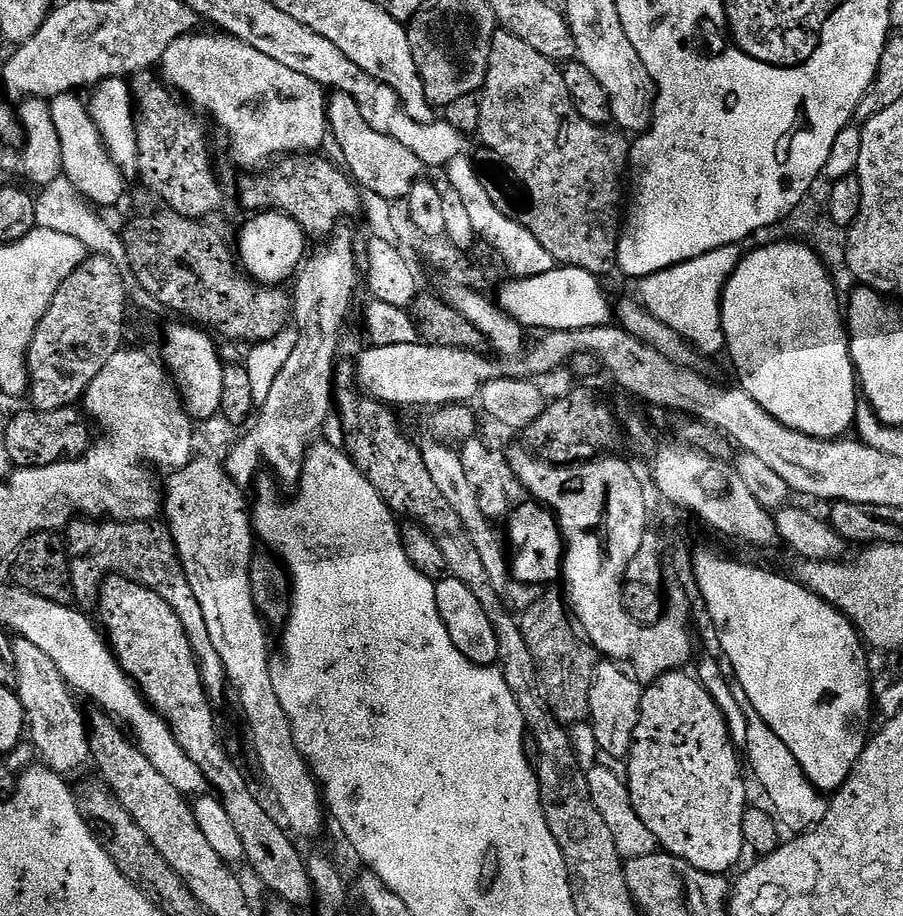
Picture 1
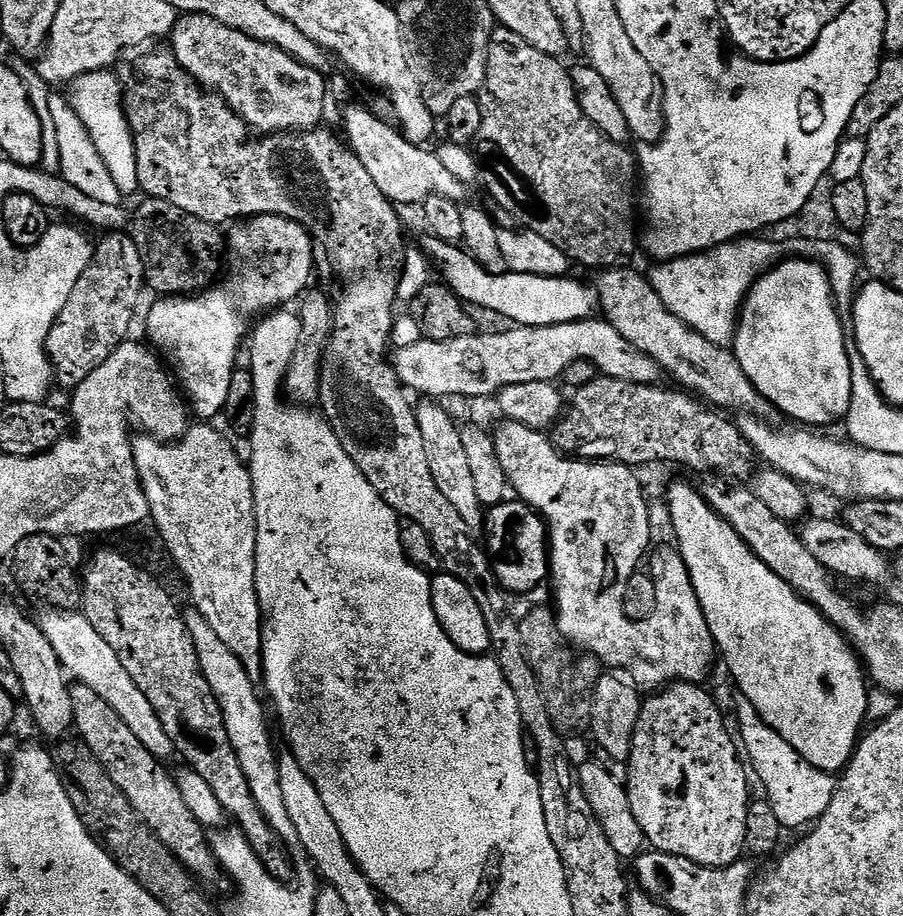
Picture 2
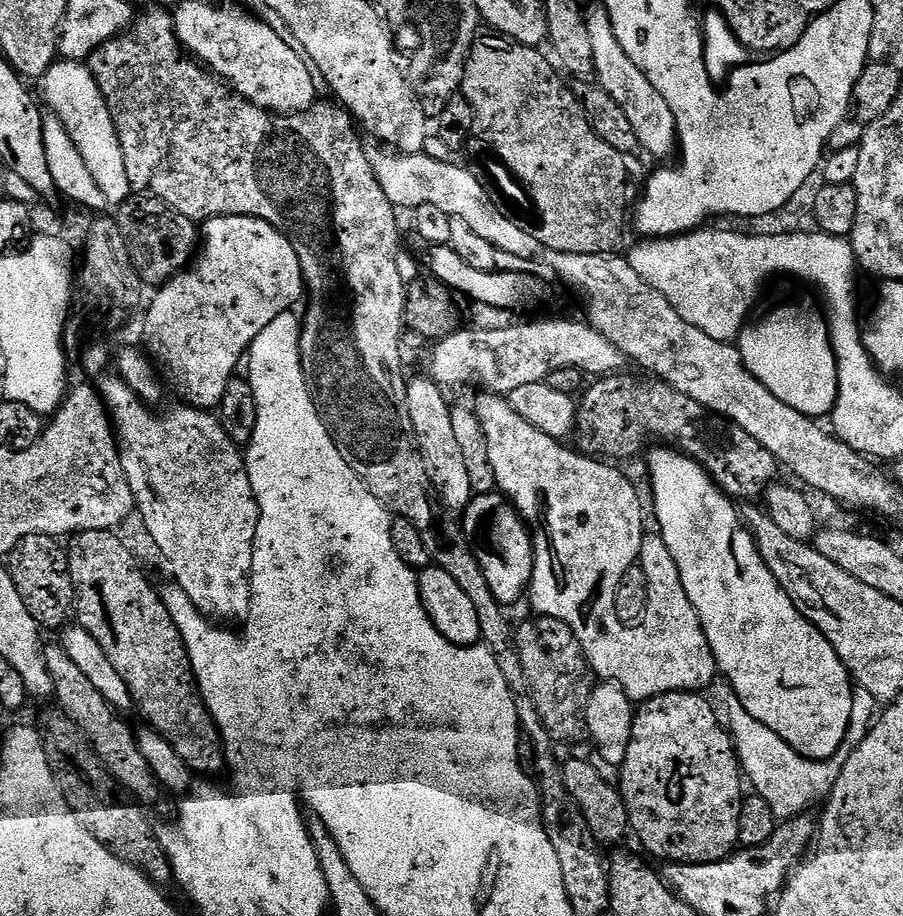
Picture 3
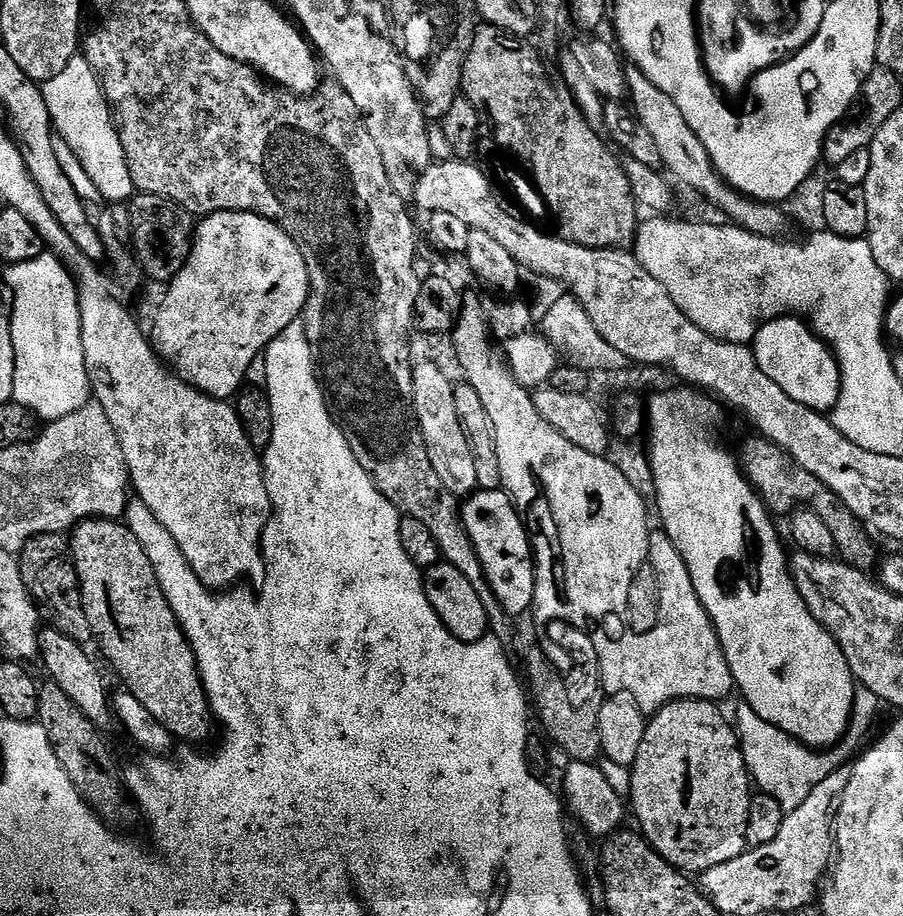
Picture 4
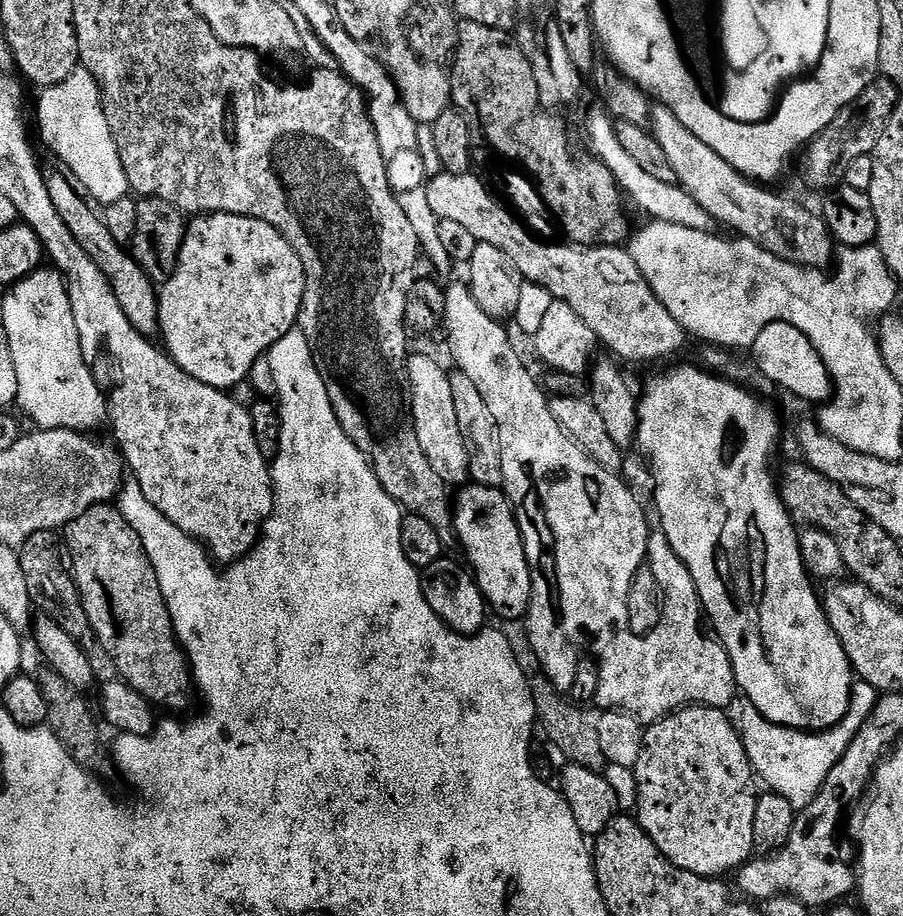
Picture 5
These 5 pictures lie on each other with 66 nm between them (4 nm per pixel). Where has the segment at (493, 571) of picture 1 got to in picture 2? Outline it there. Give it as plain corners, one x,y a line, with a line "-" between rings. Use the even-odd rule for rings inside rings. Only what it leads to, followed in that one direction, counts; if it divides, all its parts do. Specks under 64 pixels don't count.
424,402
424,405
417,407
415,409
416,413
416,420
420,424
420,429
422,430
422,438
424,439
424,445
428,448
426,450
426,458
430,462
430,474
434,474
434,482
438,482
438,490
442,490
442,494
446,494
446,499
449,500
450,506
454,506
454,510
458,510
458,514
462,514
462,518
464,519
465,522
468,524
468,531
469,533
476,534
481,531
482,525
484,523
484,518
486,515
485,509
482,507
480,500
478,498
478,493
475,489
475,484
474,484
474,477
470,472
470,463
469,459
466,458
466,451
462,448
462,438
460,437
460,429
457,427
456,424
452,425
452,420
450,417
447,416
446,413
443,412
442,409
439,408
438,405
439,403
436,402

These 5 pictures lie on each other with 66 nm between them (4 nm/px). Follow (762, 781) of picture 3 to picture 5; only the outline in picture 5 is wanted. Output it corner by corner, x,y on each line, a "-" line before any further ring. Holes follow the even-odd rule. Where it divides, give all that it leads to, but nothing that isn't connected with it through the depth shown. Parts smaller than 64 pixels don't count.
857,679
852,685
850,706
842,718
832,728
824,732
801,732
798,728
784,728
780,724
772,724
757,710
753,704
745,703
738,719
738,731
744,737
744,749
748,760
752,763
752,771
768,783
771,791
779,796
811,798
818,794
822,782
834,770
834,766
846,754
854,734
862,730
862,722
870,718
878,699
878,690
872,684

